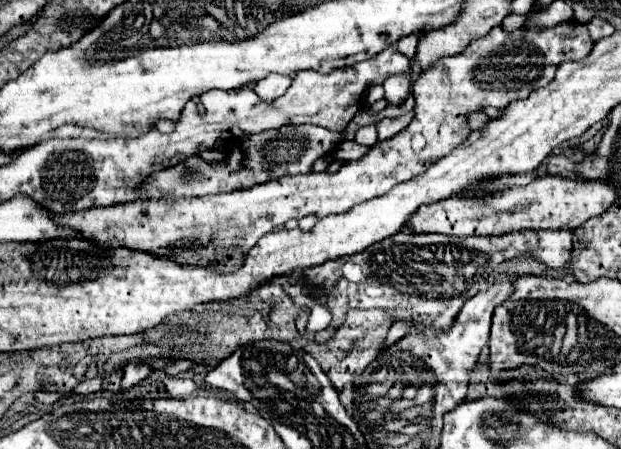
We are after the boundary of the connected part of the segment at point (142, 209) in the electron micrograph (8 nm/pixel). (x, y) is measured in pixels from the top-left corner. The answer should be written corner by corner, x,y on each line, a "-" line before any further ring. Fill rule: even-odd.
575,20
561,22
559,26
553,26
551,30
515,30
505,32
501,26
493,28
485,38
471,42
463,54
441,58
437,66
425,70
421,78
417,78
413,86
415,96
415,118
413,122
395,134
389,140
383,140
369,148
369,152
355,160
345,162
337,172
311,172
303,176
291,176
291,178
277,178
263,184
255,184
247,190
237,190
229,194
215,194
215,196
201,196
201,198
171,198
171,202
151,202
151,200
135,200
127,204
115,204
107,208
89,208
83,212
73,214
51,214
59,226
71,226
71,230
77,230
81,238
95,240
97,246
103,248
131,248
131,250
147,250
149,254
159,254
163,258
175,258
181,266
215,266
215,270
235,270
239,262
243,262
243,254
255,246
255,242
271,232
277,226
283,226
287,220
301,220
303,216
317,216
325,218
329,214
341,214
357,206
359,202
383,196
393,186
409,180
415,174
421,174
431,166
431,162
437,162
439,158
447,156
467,134
471,132
467,124
467,116
473,112
483,112
487,106
495,108
507,108
511,102
519,98
527,98
533,90
539,90
547,86
553,76
555,68
565,60
581,60
585,58
593,48
593,40
587,34
587,28

